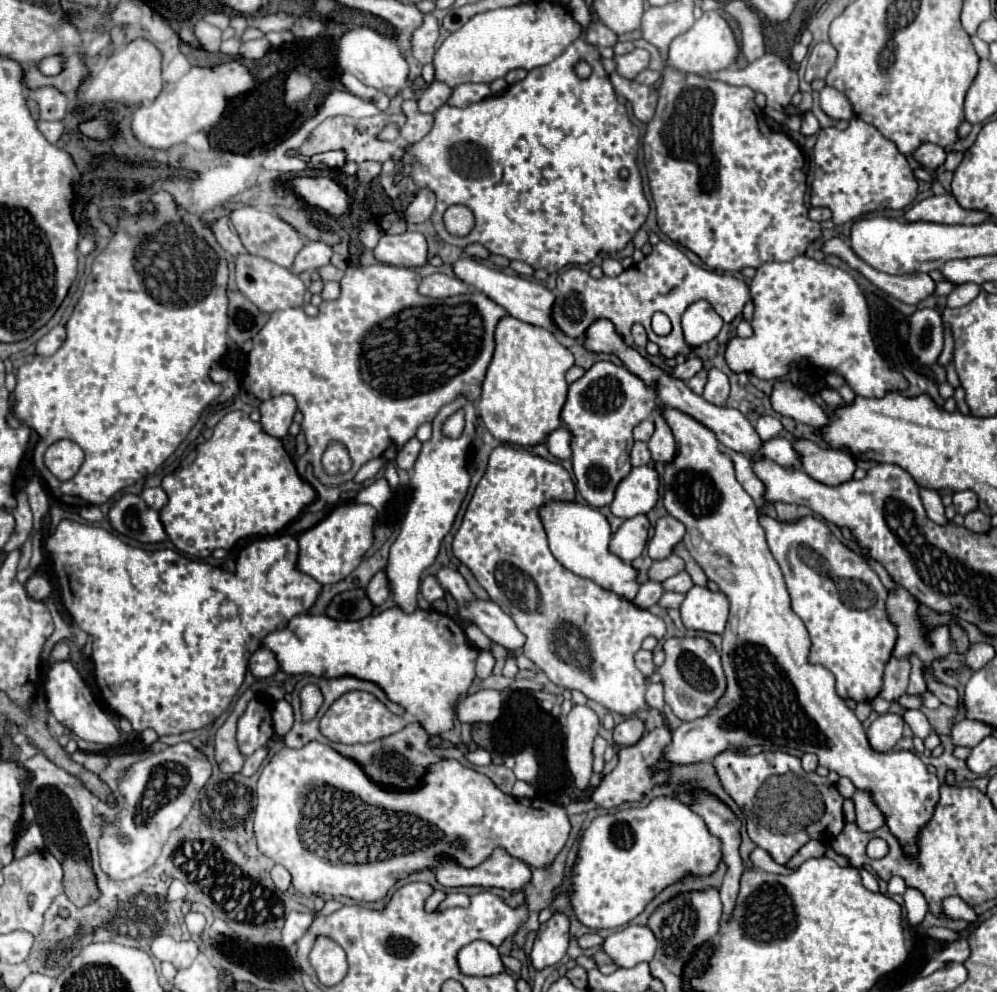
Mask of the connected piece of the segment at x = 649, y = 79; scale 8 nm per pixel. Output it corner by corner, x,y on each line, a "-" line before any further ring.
644,70
636,76
636,82
640,84
646,84
646,86
654,86
662,80
662,72
656,72
656,70

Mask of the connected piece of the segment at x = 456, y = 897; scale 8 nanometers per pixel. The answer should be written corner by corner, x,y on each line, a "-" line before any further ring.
450,892
444,900
442,900
442,904
438,904
438,912
442,912
442,910
446,910
446,908
456,908
456,906
466,907
470,904
470,898
464,893
460,892

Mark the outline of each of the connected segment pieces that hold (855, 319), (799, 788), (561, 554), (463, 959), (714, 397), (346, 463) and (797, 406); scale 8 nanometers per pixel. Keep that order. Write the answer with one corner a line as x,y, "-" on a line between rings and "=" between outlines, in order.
804,254
784,264
762,264
752,278
750,296
754,302
754,316
750,322
754,334
750,338
730,338
724,358
732,372
748,372
760,380
782,380
786,374
790,374
792,364
808,362
810,368
824,374
840,374
858,396
882,398
886,396
886,392
904,392
908,388
908,380
900,372
892,370
886,360
876,352
870,334
870,310
866,296
862,294
858,282
846,270
830,266
826,262
816,262
=
726,750
724,754
718,754
712,762
718,770
724,790
736,800
736,804
746,814
748,834
752,842
766,850
774,858
774,862
786,864
796,854
796,850
804,846
808,840
820,840
824,844
830,844
832,838
836,838
836,834
840,834
840,830
844,828
844,798
832,782
828,788
828,778
822,778
816,772
804,772
804,768
800,766
800,758
784,752
760,752
756,756
742,756
732,750
=
550,500
538,510
542,526
548,536
550,550
554,558
572,570
574,574
582,578
594,580
598,586
604,586
606,590
612,590
620,594
624,600
634,600
638,594
638,580
636,580
636,570
616,558
614,554
608,552
608,542
610,542
610,524
604,514
594,510
588,504
582,502
562,502
562,500
=
474,940
458,954
460,970
468,976
494,976
504,972
498,950
484,940
=
710,368
708,370
708,380
706,380
706,386
704,386
704,394
702,398
712,402
712,404
726,404
726,398
728,398
728,392
730,392
730,384
728,384
728,376
718,370
718,368
=
332,442
328,444
326,452
322,454
322,466
330,475
345,473
350,470
352,460
348,456
348,450
344,444
340,442
=
778,382
770,400
772,408
786,418
808,424
812,428
824,428
830,424
826,410
820,408
808,394
804,394
790,382

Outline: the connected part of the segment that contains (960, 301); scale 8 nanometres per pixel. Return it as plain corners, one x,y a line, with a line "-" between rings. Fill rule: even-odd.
973,283
960,284
956,286
958,290
954,290
952,294
947,296
946,306
949,308
962,307
971,302
981,292
981,286
-
950,300
956,300
956,302
950,302

